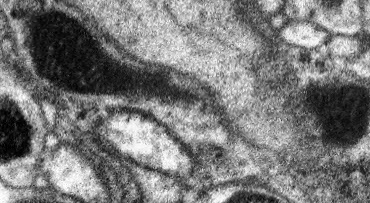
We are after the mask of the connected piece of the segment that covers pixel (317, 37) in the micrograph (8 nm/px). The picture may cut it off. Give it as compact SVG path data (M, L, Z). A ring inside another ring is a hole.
M288 21L281 30L278 30L278 37L286 44L306 50L324 50L330 36L326 30L321 30L312 22Z

